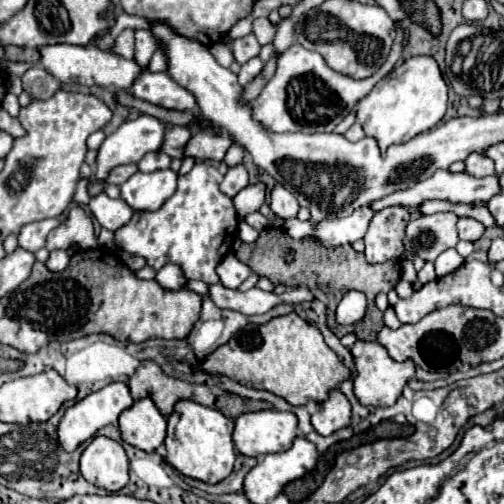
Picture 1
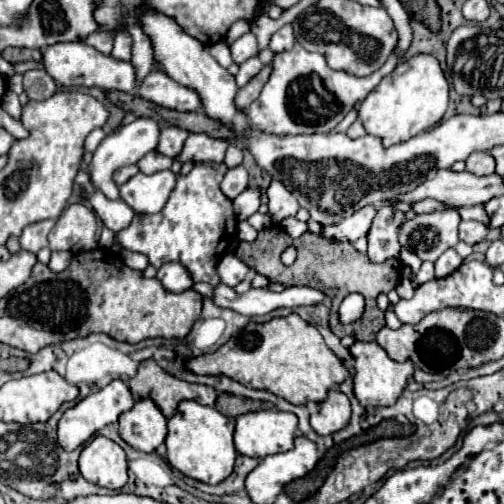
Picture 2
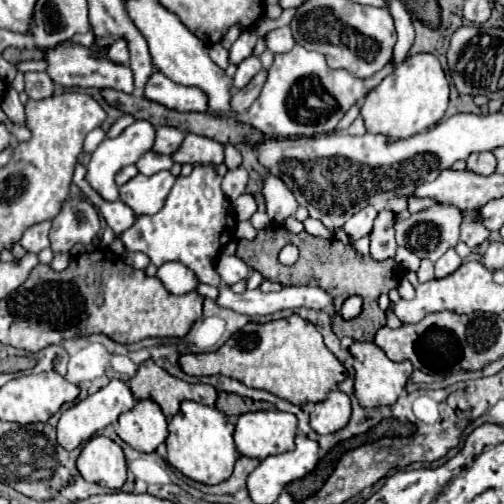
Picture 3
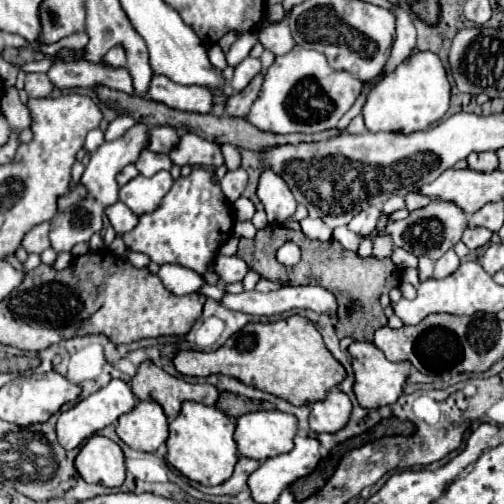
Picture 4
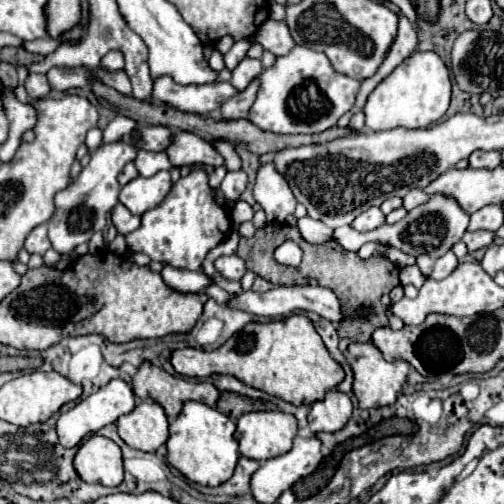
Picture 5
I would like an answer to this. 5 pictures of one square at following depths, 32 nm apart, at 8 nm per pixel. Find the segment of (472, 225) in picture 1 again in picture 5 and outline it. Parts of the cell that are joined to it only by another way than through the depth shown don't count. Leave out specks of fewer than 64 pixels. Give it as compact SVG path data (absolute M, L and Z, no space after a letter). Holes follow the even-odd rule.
M476 230L476 232L466 232L462 240L468 246L468 252L476 252L480 248L490 246L494 242L494 234L488 230Z

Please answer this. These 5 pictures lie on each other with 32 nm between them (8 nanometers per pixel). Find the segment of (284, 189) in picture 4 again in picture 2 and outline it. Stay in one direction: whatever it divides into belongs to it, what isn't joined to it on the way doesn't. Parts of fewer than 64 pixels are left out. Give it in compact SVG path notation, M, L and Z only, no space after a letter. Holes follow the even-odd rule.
M276 178L270 180L266 196L268 196L268 214L274 222L282 222L288 216L296 216L298 202L292 196L292 192L288 192L284 184L280 184L280 180Z

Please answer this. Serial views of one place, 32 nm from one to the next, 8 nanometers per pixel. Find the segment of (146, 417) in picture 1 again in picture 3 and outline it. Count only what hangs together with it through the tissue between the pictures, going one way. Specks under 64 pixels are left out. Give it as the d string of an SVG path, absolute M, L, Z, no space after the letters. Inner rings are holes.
M140 400L118 420L116 434L134 450L154 452L168 438L168 422L160 406L152 400Z

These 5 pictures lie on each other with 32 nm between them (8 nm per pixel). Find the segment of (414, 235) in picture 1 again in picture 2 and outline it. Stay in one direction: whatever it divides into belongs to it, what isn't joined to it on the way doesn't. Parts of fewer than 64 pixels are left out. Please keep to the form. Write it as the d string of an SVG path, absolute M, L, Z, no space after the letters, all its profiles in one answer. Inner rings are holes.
M456 208L416 214L412 220L402 222L398 240L422 260L436 262L440 254L458 244L458 224L460 214Z

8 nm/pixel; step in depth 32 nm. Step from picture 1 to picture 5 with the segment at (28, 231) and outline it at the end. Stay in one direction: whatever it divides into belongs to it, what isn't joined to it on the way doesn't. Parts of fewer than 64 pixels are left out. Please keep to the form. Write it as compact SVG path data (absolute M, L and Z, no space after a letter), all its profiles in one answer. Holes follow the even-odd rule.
M40 224L36 226L30 236L26 238L26 244L24 248L30 252L30 254L44 254L48 248L50 248L50 240L48 240L48 234L46 234L46 224Z

